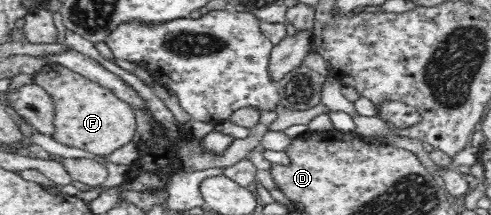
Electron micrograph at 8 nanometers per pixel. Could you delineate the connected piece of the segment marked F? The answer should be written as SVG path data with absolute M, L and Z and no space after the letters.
M46 64L41 70L37 70L37 73L33 75L32 81L45 88L51 94L53 102L55 102L54 125L56 133L53 138L59 143L69 147L79 147L79 149L84 149L89 151L89 153L93 153L93 155L99 156L109 155L115 149L119 149L122 145L133 141L136 133L133 107L119 98L113 90L91 81L77 72L50 64Z

